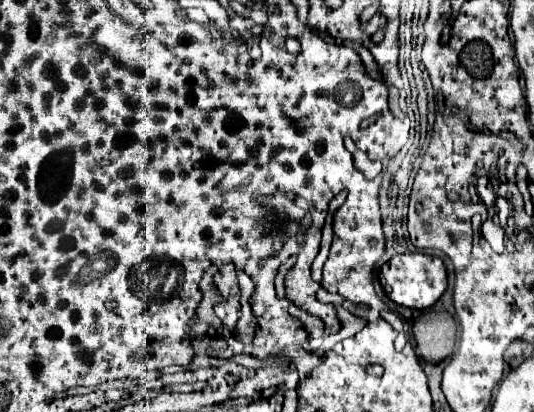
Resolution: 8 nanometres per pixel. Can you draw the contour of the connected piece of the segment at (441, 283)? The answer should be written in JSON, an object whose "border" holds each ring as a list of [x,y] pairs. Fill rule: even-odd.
{"border":[[[407,252],[407,254],[393,256],[387,264],[381,266],[379,282],[393,302],[407,306],[407,308],[427,310],[445,294],[445,290],[447,290],[447,270],[445,270],[441,258],[437,258],[437,256]]]}

